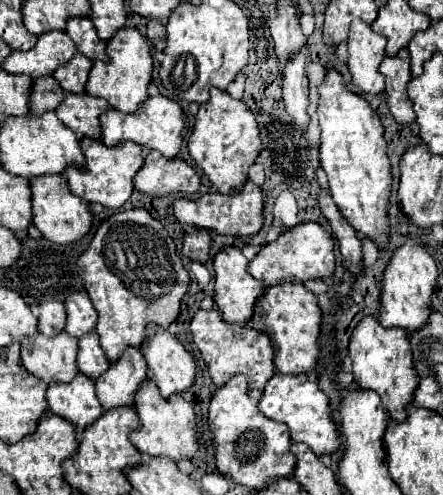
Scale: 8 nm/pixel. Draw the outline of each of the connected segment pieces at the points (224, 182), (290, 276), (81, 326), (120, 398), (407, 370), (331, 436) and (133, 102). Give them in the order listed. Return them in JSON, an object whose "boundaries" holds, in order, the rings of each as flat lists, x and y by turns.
{"boundaries":[[[213,88,211,98,205,104,199,104,187,148,195,164,203,170,203,174,217,188,217,192,229,194,233,190,239,190,247,180,247,168,255,162,261,150,259,130,253,112,241,100,231,98,225,90]],[[301,222,283,234,279,234,277,240,267,242,257,256,249,262,247,272,261,280,265,286,281,284,287,280,309,280,309,278,323,278,331,276,335,268,335,254,333,254,333,238,331,234,317,222]],[[85,290,71,292,65,298,65,308,67,308,67,326,69,334,75,338,81,338,81,334,87,334,91,328,95,328,97,322,97,312,89,300,89,294]],[[125,348,119,360,109,362,109,368,95,378,97,398,105,410,117,406,133,406,133,392,147,378,147,364,139,348]],[[365,316,351,334,349,358,353,360,353,376,359,388,371,388,381,396,385,410,391,418,405,420,405,406,413,400,413,390,417,388,417,374,411,362,411,348,405,330,383,328,375,316]],[[275,372,259,400,259,410,271,420,287,424,291,440,307,444,315,454,331,454,339,448,337,430,329,410,329,398,317,388,317,382,311,380,307,374]],[[135,26,121,28,107,42,107,56,109,56,109,62,101,62,101,60,93,62,85,92,105,98,109,106,115,110,121,110,121,112,137,110,137,106,147,98,147,86,149,86,151,70,153,70,147,38]]]}

